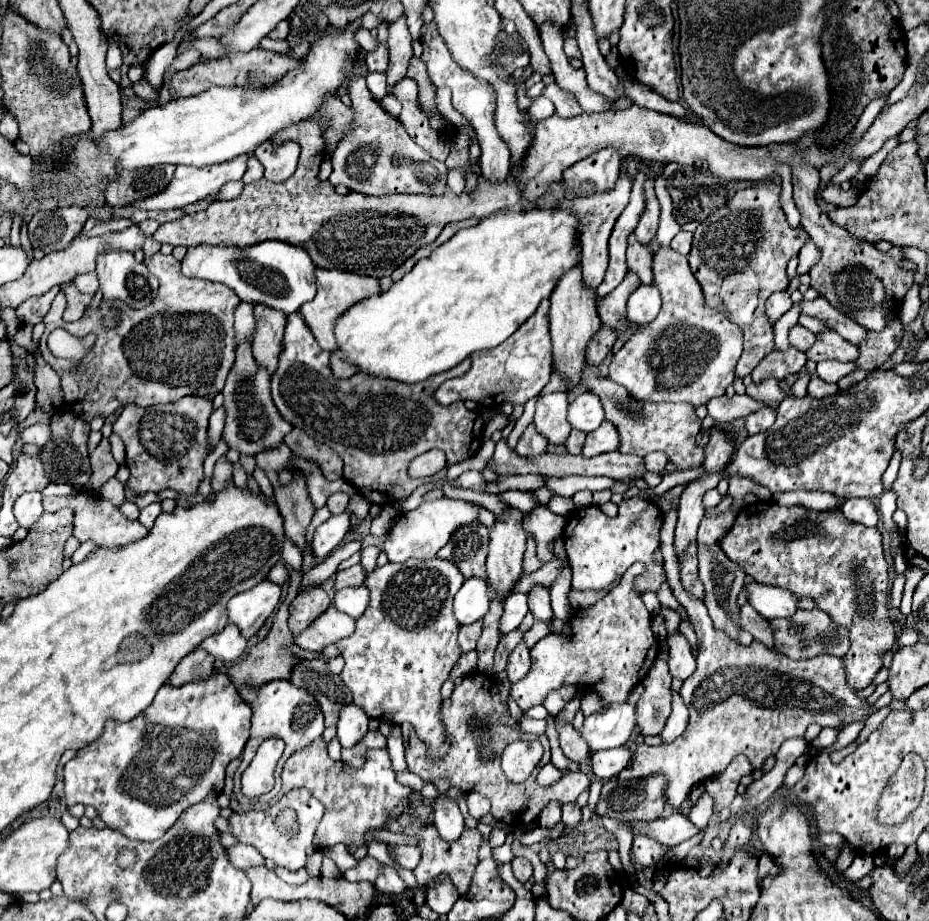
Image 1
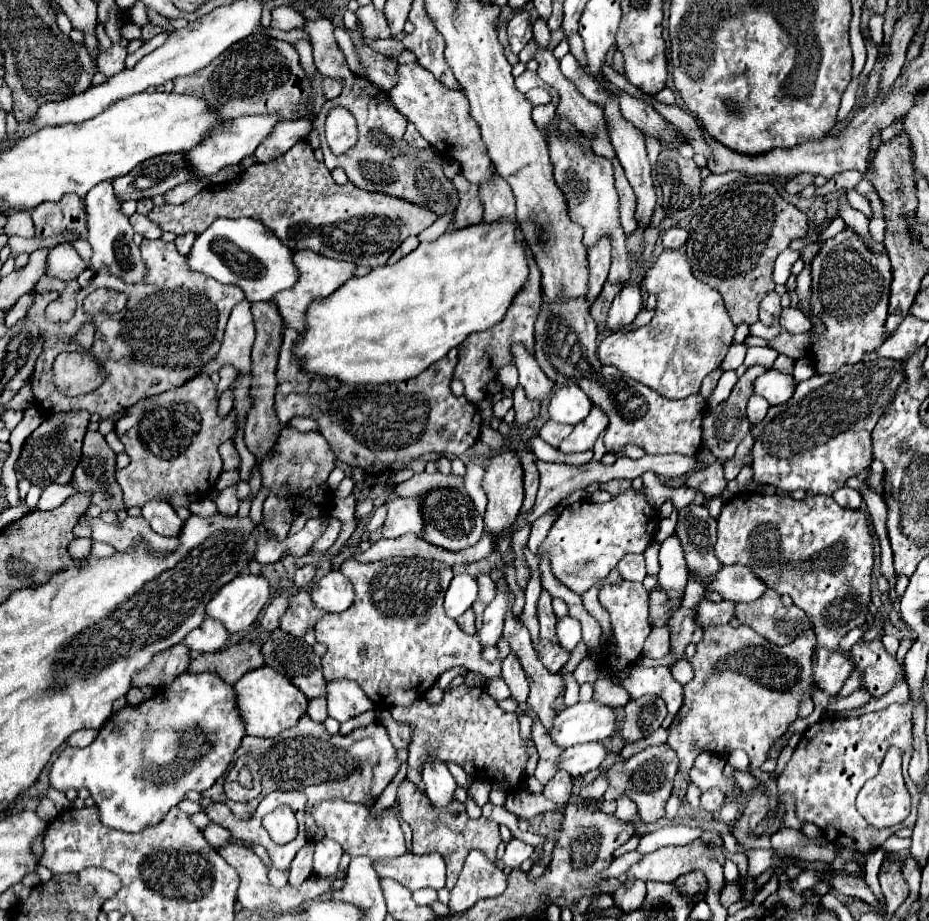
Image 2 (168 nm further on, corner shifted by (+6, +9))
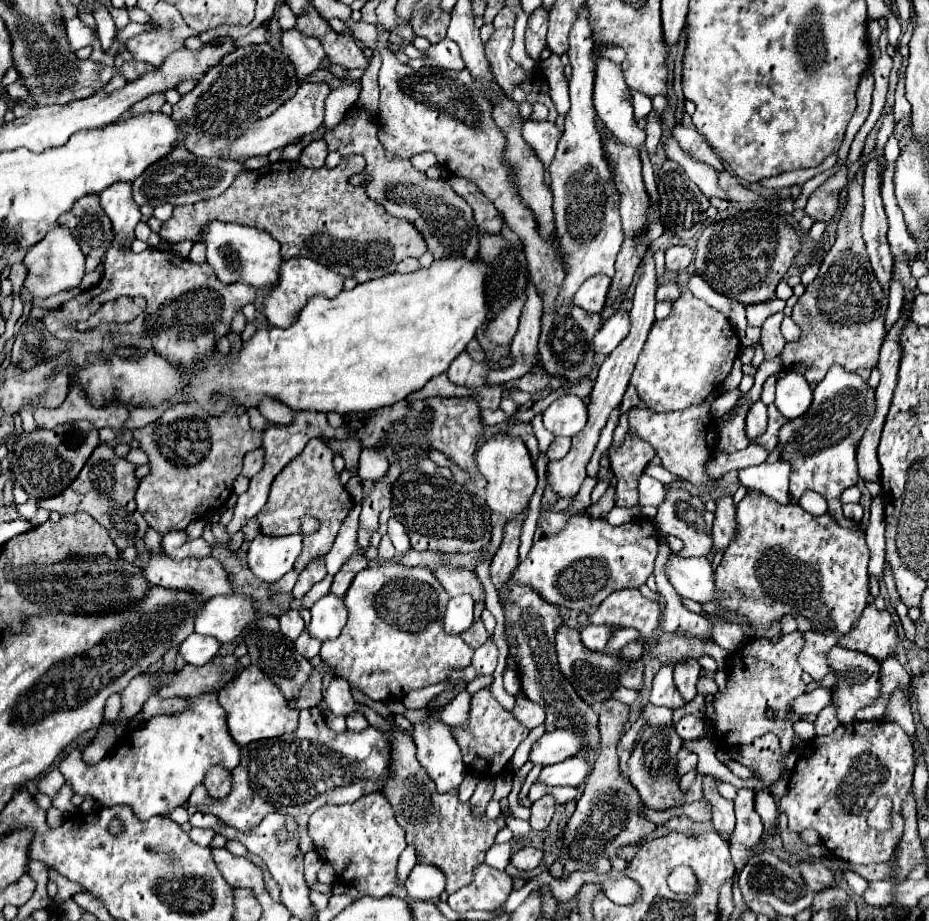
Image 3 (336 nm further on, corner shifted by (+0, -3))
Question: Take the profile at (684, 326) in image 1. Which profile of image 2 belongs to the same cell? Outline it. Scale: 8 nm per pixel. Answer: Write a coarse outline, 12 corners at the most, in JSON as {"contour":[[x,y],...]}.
{"contour":[[666,249],[642,285],[652,321],[598,347],[662,397],[696,395],[736,325],[720,293]]}

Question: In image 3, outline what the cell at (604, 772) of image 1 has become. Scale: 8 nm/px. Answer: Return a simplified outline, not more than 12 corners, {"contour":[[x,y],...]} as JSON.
{"contour":[[582,755],[544,767],[538,783],[578,787],[590,761]]}

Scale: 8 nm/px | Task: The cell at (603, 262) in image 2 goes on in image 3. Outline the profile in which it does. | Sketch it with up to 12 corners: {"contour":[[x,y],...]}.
{"contour":[[594,275],[582,283],[572,305],[600,313],[610,277]]}

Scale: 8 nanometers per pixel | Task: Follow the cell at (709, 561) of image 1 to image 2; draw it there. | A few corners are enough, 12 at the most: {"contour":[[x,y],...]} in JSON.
{"contour":[[706,505],[680,509],[676,529],[688,567],[708,585],[722,569],[716,519]]}

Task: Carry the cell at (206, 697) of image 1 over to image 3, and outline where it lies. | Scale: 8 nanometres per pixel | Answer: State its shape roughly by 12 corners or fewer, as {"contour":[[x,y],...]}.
{"contour":[[216,693],[150,717],[100,763],[58,769],[74,793],[168,815],[240,747]]}

